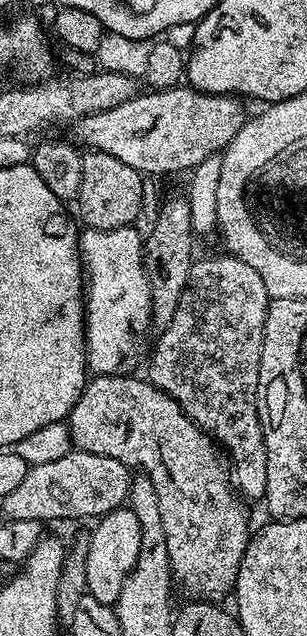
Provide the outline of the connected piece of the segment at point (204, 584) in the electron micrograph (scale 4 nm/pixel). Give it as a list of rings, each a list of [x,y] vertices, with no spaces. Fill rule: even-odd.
[[[111,374],[108,376],[95,375],[93,379],[83,388],[80,398],[72,406],[68,417],[68,427],[70,430],[71,445],[77,451],[91,452],[92,454],[100,454],[108,458],[116,458],[121,460],[128,466],[138,463],[141,471],[148,477],[154,487],[156,494],[156,502],[160,502],[160,522],[164,528],[164,538],[166,539],[167,556],[170,559],[170,575],[175,581],[178,580],[190,592],[199,592],[202,598],[218,598],[214,596],[222,596],[233,593],[234,583],[238,581],[238,567],[242,564],[242,559],[246,553],[252,539],[252,531],[250,532],[250,520],[246,517],[246,512],[242,509],[243,501],[240,499],[239,493],[232,490],[232,476],[228,471],[227,461],[224,459],[224,452],[216,443],[214,437],[210,436],[202,427],[194,421],[186,417],[186,412],[178,405],[174,399],[157,385],[150,383],[149,379],[142,378],[137,380],[134,376],[126,376],[122,374]]]

